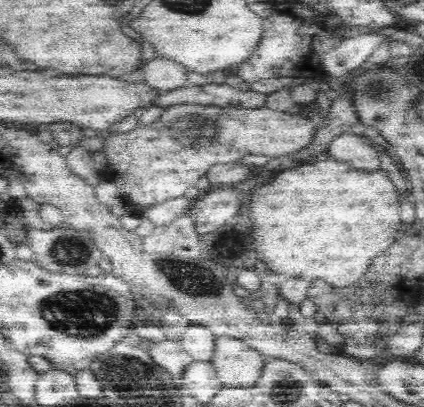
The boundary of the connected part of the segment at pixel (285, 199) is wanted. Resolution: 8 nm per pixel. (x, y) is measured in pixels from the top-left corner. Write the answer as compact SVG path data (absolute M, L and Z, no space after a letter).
M329 157L302 164L276 175L268 185L254 189L248 215L254 221L254 239L260 258L271 271L283 277L324 280L336 287L348 287L364 277L372 259L392 246L408 230L401 220L401 199L390 177L378 169L374 173L350 167L346 161Z

